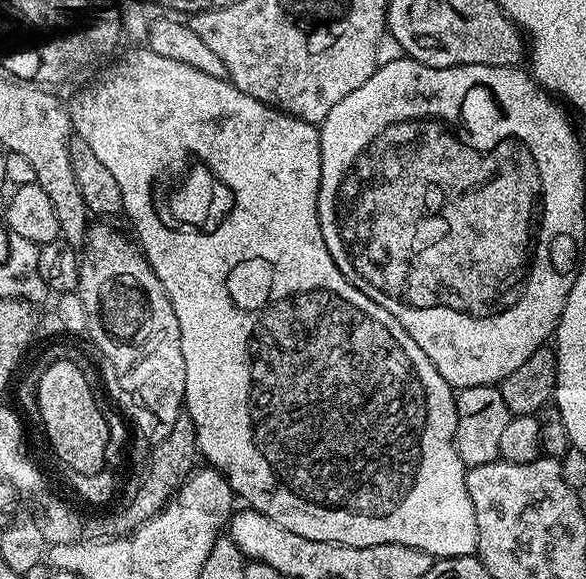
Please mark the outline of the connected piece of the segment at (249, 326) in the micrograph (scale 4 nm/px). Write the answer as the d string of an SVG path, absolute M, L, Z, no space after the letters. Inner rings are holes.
M150 47L136 49L139 50L136 53L129 54L128 57L121 58L112 69L107 69L100 75L99 81L85 86L72 101L69 101L71 128L78 140L89 143L93 155L97 155L97 159L101 159L102 165L113 174L113 179L117 179L117 187L121 187L123 213L125 217L131 220L131 225L135 228L135 233L133 232L134 240L143 256L146 257L147 262L150 263L157 279L161 279L161 287L165 287L165 291L169 295L169 303L173 303L173 311L177 315L177 323L181 327L181 355L185 355L183 404L185 412L192 417L195 424L195 444L198 446L202 460L207 460L204 462L210 468L219 470L226 477L227 482L231 485L231 492L235 494L236 498L243 500L244 497L247 500L244 502L250 508L256 509L261 515L269 515L269 519L273 519L273 523L281 523L281 527L285 527L285 531L293 531L293 535L301 535L304 539L344 545L345 547L408 545L414 549L420 549L423 553L428 553L432 559L472 556L479 544L477 515L473 515L473 499L469 499L469 491L467 490L467 469L462 459L457 455L453 444L455 428L457 427L456 394L453 392L453 386L439 374L437 367L433 367L429 355L425 355L425 351L421 351L421 347L417 347L417 343L413 343L413 339L407 334L405 327L401 327L401 323L397 323L397 319L393 319L393 315L389 315L389 311L385 311L385 307L373 303L373 299L369 299L369 295L357 291L357 287L353 287L353 283L349 283L349 279L345 279L345 275L341 275L337 263L333 263L333 255L329 255L329 247L325 247L325 235L321 235L321 223L319 222L321 139L319 138L318 128L310 125L308 121L303 121L300 117L291 117L288 113L282 113L280 109L273 109L270 105L253 99L253 95L245 95L245 91L241 91L236 85L231 84L227 77L205 75L205 71L197 71L197 67L189 67L189 63L177 63L177 59L167 59L165 55L157 55ZM197 167L205 167L205 171L217 175L217 183L221 183L224 187L229 187L229 191L233 191L233 207L229 207L229 215L225 215L225 219L221 219L221 223L217 223L215 229L206 230L207 242L204 245L199 245L198 239L195 238L198 237L197 230L192 225L185 223L183 217L175 217L175 213L171 213L171 201L175 201L175 197L179 197L179 193L183 193L183 189L187 189L187 177L191 177L191 173L195 173Z

